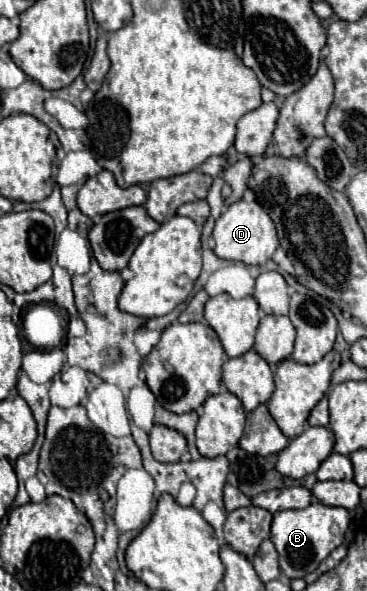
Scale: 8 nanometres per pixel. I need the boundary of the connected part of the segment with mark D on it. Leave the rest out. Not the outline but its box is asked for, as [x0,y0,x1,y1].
[213,199,279,265]

